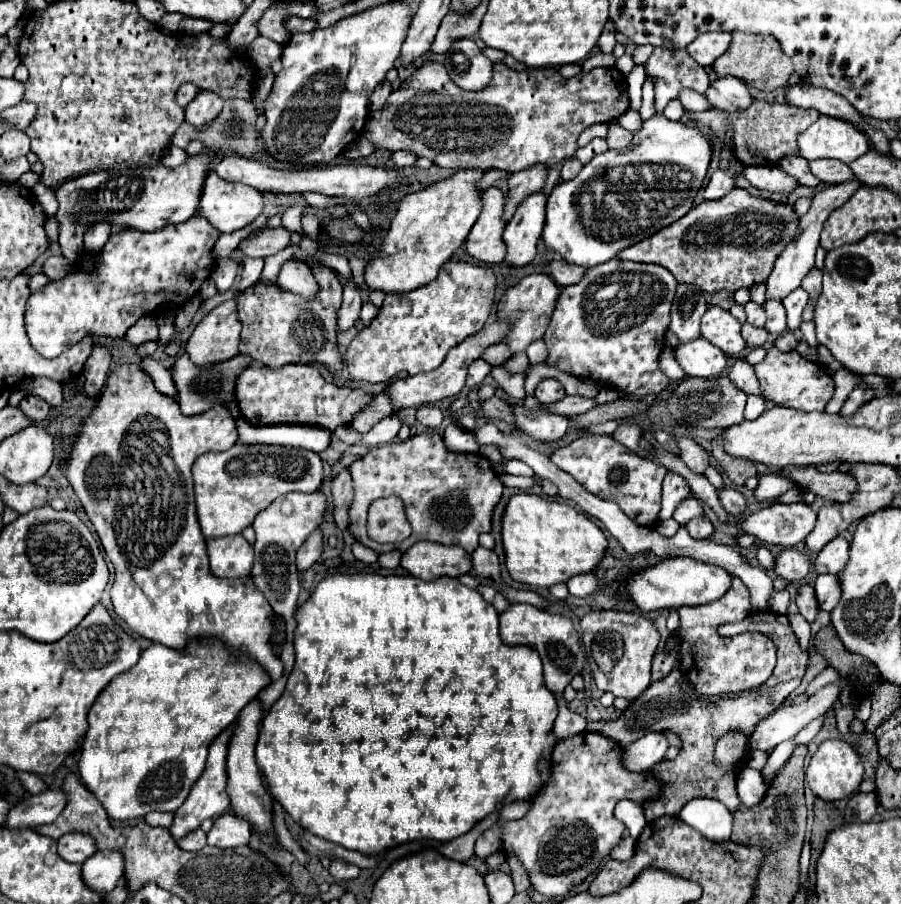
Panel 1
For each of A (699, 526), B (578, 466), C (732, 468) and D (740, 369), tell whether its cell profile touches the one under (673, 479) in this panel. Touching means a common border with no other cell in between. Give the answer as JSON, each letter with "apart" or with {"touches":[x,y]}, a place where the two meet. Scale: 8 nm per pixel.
{"A":"apart","B":{"touches":[661,496]},"C":"apart","D":"apart"}

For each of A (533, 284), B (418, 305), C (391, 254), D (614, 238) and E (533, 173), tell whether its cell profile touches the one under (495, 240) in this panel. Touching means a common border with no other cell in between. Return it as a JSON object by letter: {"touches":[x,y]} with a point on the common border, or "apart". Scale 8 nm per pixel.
{"A":"apart","B":{"touches":[482,264]},"C":{"touches":[476,218]},"D":"apart","E":{"touches":[503,210]}}

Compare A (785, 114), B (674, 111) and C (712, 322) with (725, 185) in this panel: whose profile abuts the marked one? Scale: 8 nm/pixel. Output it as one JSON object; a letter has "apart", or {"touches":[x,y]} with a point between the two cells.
{"A":{"touches":[738,162]},"B":"apart","C":"apart"}

